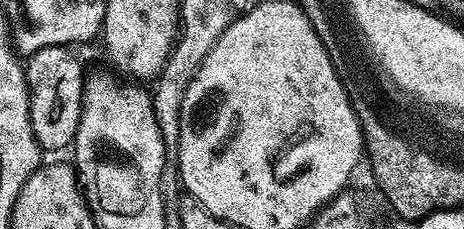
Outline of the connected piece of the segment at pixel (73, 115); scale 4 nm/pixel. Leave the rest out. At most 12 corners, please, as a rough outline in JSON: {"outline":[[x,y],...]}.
{"outline":[[66,46],[27,59],[28,103],[45,151],[76,140],[84,66]]}

